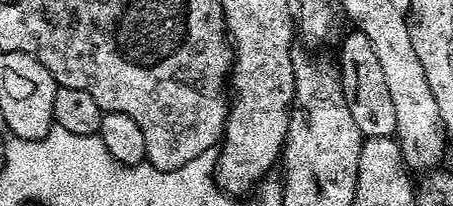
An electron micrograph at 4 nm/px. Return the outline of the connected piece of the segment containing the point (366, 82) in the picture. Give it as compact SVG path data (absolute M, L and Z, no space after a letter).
M357 31L349 32L340 45L340 69L338 68L346 107L350 107L350 115L354 115L354 123L358 123L361 138L392 137L396 131L395 111L389 88L386 87L385 73L382 72L381 64L378 63L366 35Z

